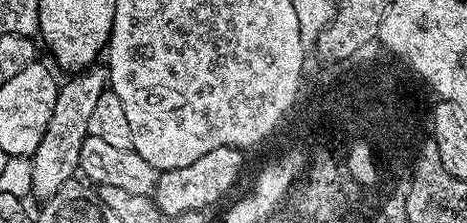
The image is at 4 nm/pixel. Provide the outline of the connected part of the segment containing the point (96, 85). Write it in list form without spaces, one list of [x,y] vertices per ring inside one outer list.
[[[92,65],[85,71],[72,74],[68,79],[71,80],[67,84],[64,82],[59,88],[57,101],[54,102],[53,113],[41,143],[29,156],[32,165],[31,195],[39,198],[39,201],[46,201],[49,197],[53,197],[57,189],[61,189],[76,178],[79,171],[81,145],[85,145],[87,140],[87,130],[93,109],[101,93],[109,89],[109,76],[106,66],[103,65]]]

